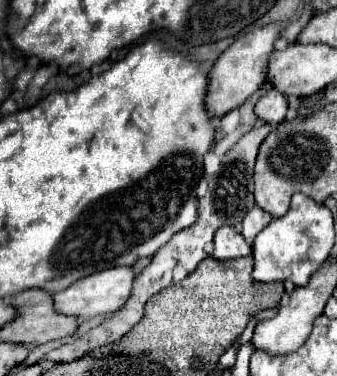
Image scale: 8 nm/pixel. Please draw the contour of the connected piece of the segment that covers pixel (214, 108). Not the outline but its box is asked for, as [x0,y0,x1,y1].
[208,23,282,117]

